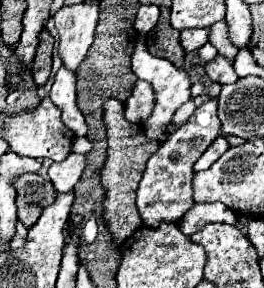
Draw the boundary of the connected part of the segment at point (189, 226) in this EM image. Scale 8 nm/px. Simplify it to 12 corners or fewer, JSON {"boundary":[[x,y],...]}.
{"boundary":[[221,203],[193,205],[179,229],[193,235],[207,223],[237,225],[237,215]]}

